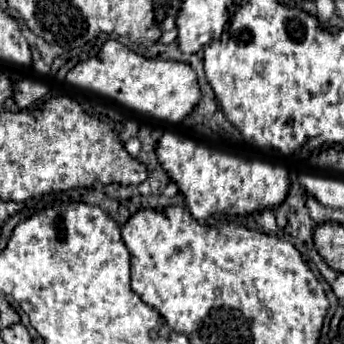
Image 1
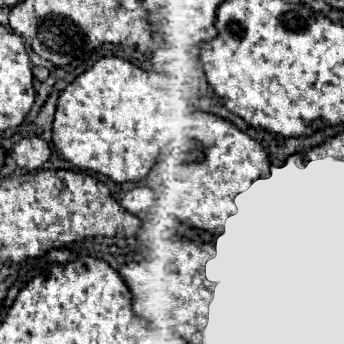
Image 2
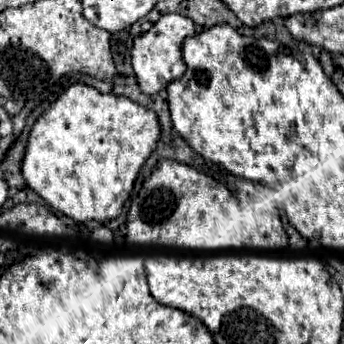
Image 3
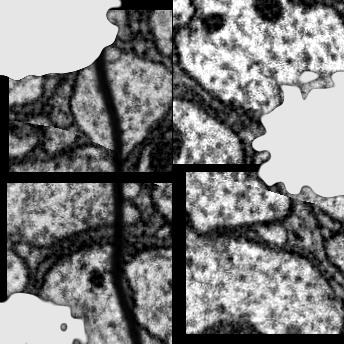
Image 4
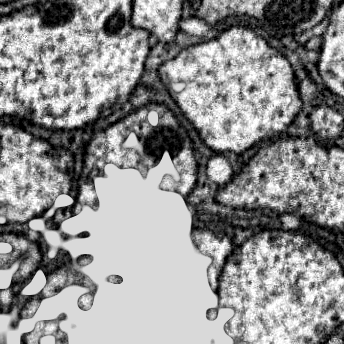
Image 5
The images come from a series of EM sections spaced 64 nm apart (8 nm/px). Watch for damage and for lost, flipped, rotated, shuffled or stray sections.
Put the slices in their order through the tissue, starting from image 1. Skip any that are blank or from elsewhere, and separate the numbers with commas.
1, 4, 3, 5, 2

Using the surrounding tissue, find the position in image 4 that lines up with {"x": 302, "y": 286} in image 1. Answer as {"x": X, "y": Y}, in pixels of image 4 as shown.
{"x": 322, "y": 295}

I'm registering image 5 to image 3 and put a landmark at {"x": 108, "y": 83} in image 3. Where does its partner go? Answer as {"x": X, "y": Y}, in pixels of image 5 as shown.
{"x": 204, "y": 29}

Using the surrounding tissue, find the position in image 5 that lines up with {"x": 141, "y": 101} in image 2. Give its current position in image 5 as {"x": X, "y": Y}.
{"x": 215, "y": 72}

